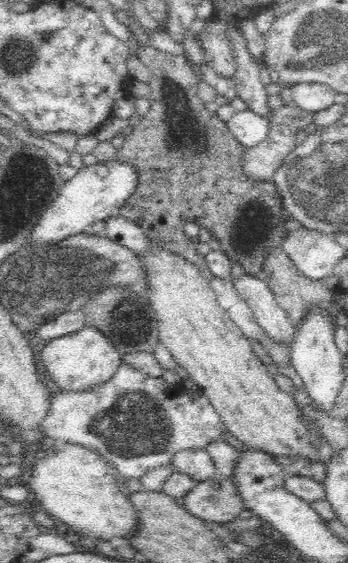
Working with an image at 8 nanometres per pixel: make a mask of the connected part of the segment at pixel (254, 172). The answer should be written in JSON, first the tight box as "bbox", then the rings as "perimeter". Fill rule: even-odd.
{"bbox":[242,100,314,182],"perimeter":[[[292,100],[289,104],[281,105],[279,109],[273,109],[268,119],[267,138],[258,146],[247,149],[242,163],[243,173],[255,181],[273,182],[275,171],[283,165],[285,158],[296,148],[297,134],[313,122],[314,114],[301,110]]]}

